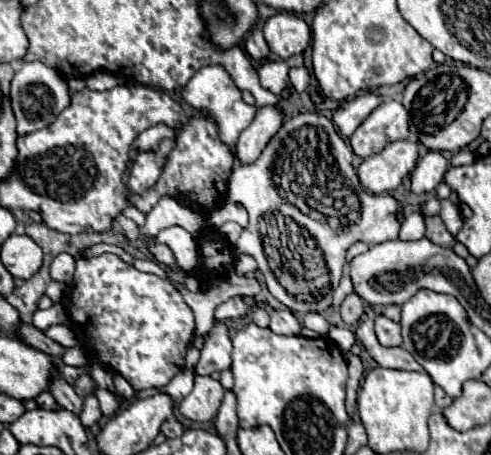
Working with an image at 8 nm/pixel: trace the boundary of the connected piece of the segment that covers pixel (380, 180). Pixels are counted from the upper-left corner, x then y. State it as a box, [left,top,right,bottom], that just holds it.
[359,141,419,193]

